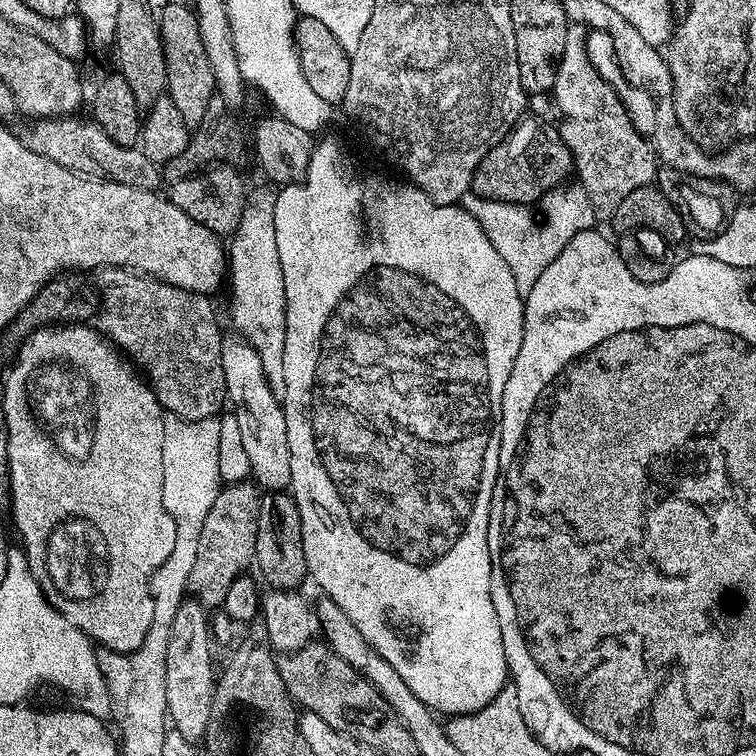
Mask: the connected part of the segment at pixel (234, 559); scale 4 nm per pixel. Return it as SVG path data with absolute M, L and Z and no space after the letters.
M251 479L221 487L214 498L214 506L210 506L210 514L206 514L206 522L202 522L202 538L198 538L198 554L194 558L194 570L190 570L188 592L205 609L219 609L226 598L226 590L230 590L230 582L253 567L261 495L261 489Z

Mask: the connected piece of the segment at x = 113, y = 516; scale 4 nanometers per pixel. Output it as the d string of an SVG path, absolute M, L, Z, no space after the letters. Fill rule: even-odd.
M81 322L79 324L39 328L37 332L31 332L27 340L20 345L20 351L16 353L14 363L7 369L6 375L8 375L8 377L4 380L4 400L2 400L2 407L6 410L6 434L8 435L8 499L10 501L10 513L12 512L12 524L16 527L17 534L20 535L18 544L26 558L30 574L35 578L44 597L52 603L54 610L58 610L58 614L62 614L62 618L66 618L66 622L78 626L78 630L82 630L82 634L86 634L89 640L95 642L101 649L109 652L131 654L140 649L142 642L146 638L146 634L150 630L150 626L154 622L152 576L158 570L158 566L162 566L162 562L166 562L166 558L170 558L170 550L174 550L174 538L176 537L174 518L170 518L170 514L162 502L162 482L164 481L164 475L162 474L162 438L164 437L164 418L166 413L164 409L160 407L156 395L153 394L151 384L125 359L120 349L104 335L103 331L97 330L95 327L93 327L94 329L88 327L92 326Z

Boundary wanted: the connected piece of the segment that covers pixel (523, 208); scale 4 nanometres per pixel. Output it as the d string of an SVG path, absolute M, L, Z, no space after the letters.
M578 182L555 188L535 204L511 204L469 194L460 199L459 205L486 230L486 238L494 242L494 250L498 250L506 266L510 266L510 274L514 274L514 282L518 282L518 294L523 297L534 290L534 282L538 282L542 270L566 250L566 242L570 242L574 234L582 234L582 230L593 227L598 219L596 207Z

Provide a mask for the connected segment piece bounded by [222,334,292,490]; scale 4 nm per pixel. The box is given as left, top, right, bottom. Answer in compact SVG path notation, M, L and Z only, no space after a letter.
M239 334L225 335L222 339L222 370L226 382L226 400L231 415L238 418L242 443L250 457L251 479L264 490L284 490L291 485L290 442L286 442L286 414L281 397L270 390L262 358Z

